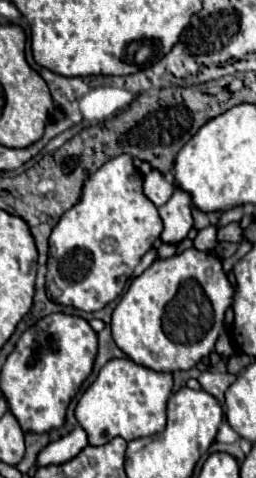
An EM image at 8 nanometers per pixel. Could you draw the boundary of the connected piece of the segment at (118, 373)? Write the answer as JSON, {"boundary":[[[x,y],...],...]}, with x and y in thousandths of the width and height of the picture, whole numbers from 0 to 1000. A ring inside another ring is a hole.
{"boundary":[[[504,747],[418,755],[379,793],[316,826],[293,872],[348,910],[348,931],[402,931],[441,914],[488,914],[496,923],[535,914],[582,914],[645,897],[652,835],[676,814],[668,780],[613,780],[582,768],[520,759]]]}

